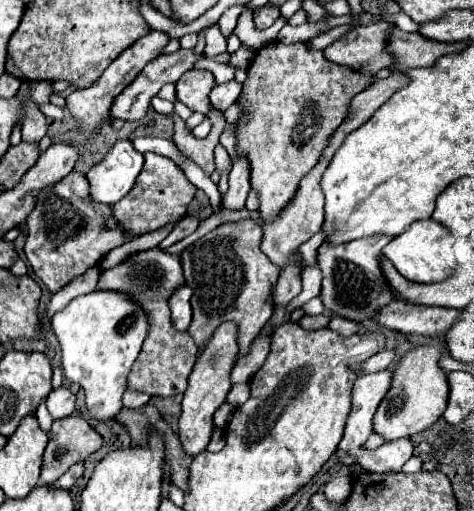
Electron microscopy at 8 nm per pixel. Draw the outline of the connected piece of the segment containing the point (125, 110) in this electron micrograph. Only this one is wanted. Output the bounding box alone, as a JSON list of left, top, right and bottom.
[112,50,196,122]

